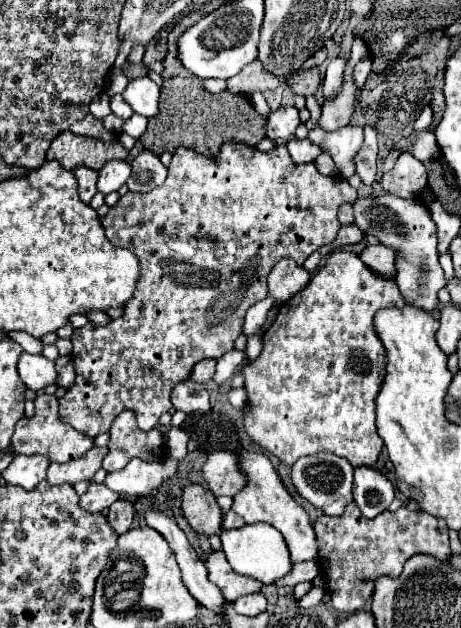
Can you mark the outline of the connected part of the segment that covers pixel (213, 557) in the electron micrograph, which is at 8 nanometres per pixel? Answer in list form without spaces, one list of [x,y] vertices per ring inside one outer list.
[[[212,551],[204,563],[208,569],[208,581],[220,589],[224,601],[228,601],[228,603],[234,603],[242,595],[256,593],[262,587],[260,581],[246,577],[246,575],[238,575],[230,567],[230,563],[226,561],[222,551]]]

